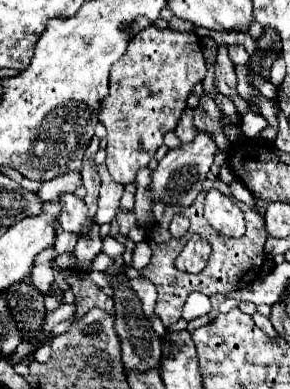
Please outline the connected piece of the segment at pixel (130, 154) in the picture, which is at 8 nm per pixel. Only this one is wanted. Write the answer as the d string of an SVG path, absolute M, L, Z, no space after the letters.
M146 28L142 30L126 48L122 58L110 68L110 94L102 102L100 122L108 130L108 146L106 146L106 166L112 178L120 184L134 182L134 176L140 168L148 166L154 158L154 152L162 146L164 134L174 132L182 110L186 108L186 100L192 88L202 82L206 76L206 64L202 56L202 42L194 32L174 32L170 28Z

